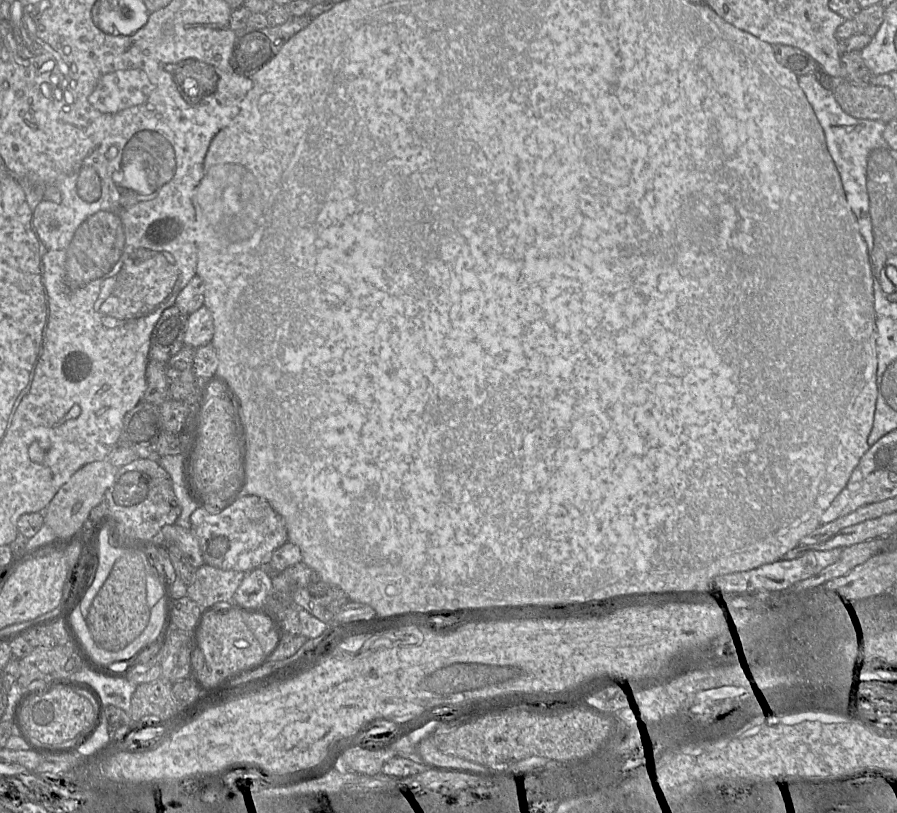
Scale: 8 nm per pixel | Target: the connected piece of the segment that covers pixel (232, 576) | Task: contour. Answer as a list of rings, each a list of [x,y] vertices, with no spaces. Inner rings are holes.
[[[204,564],[195,570],[193,580],[187,586],[187,596],[201,608],[226,604],[232,600],[245,574]]]

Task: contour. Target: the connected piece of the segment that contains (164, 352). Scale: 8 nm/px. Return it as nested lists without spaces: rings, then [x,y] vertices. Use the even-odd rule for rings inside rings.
[[[176,305],[162,312],[151,334],[150,360],[167,363],[184,346],[188,315]]]

